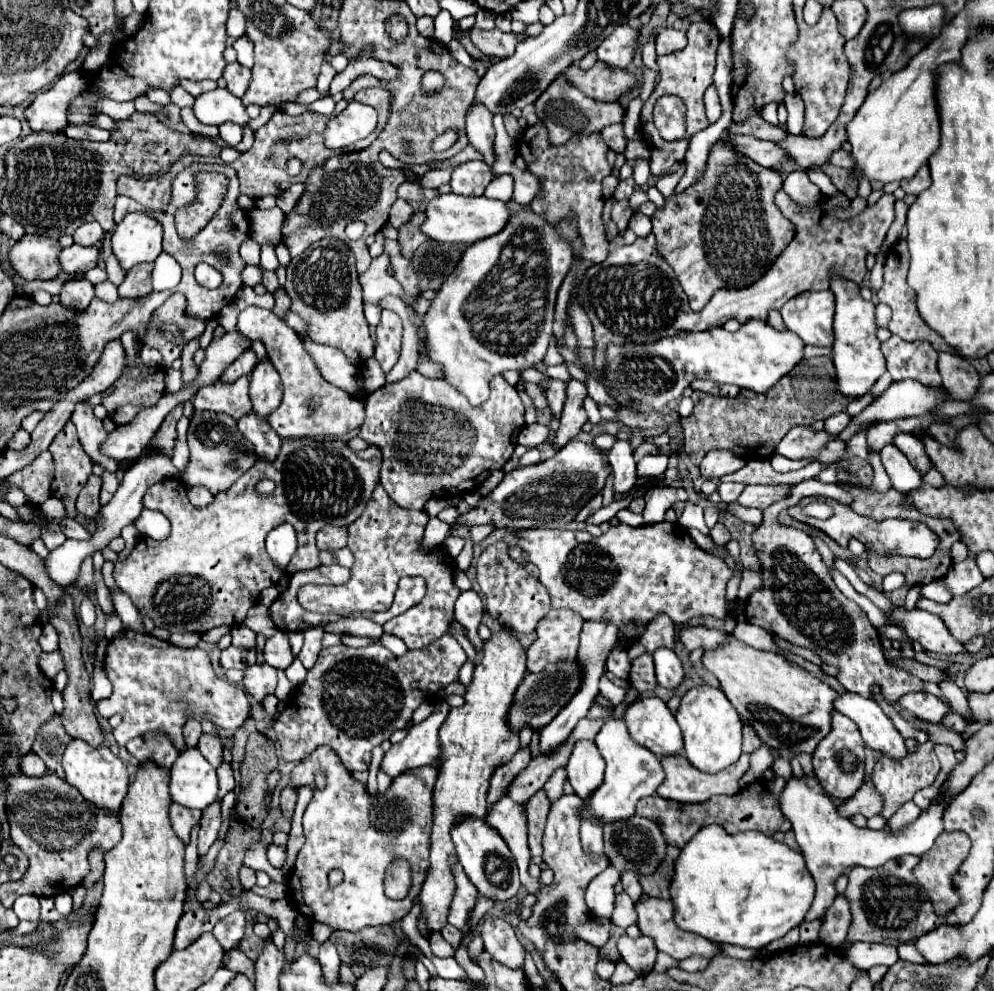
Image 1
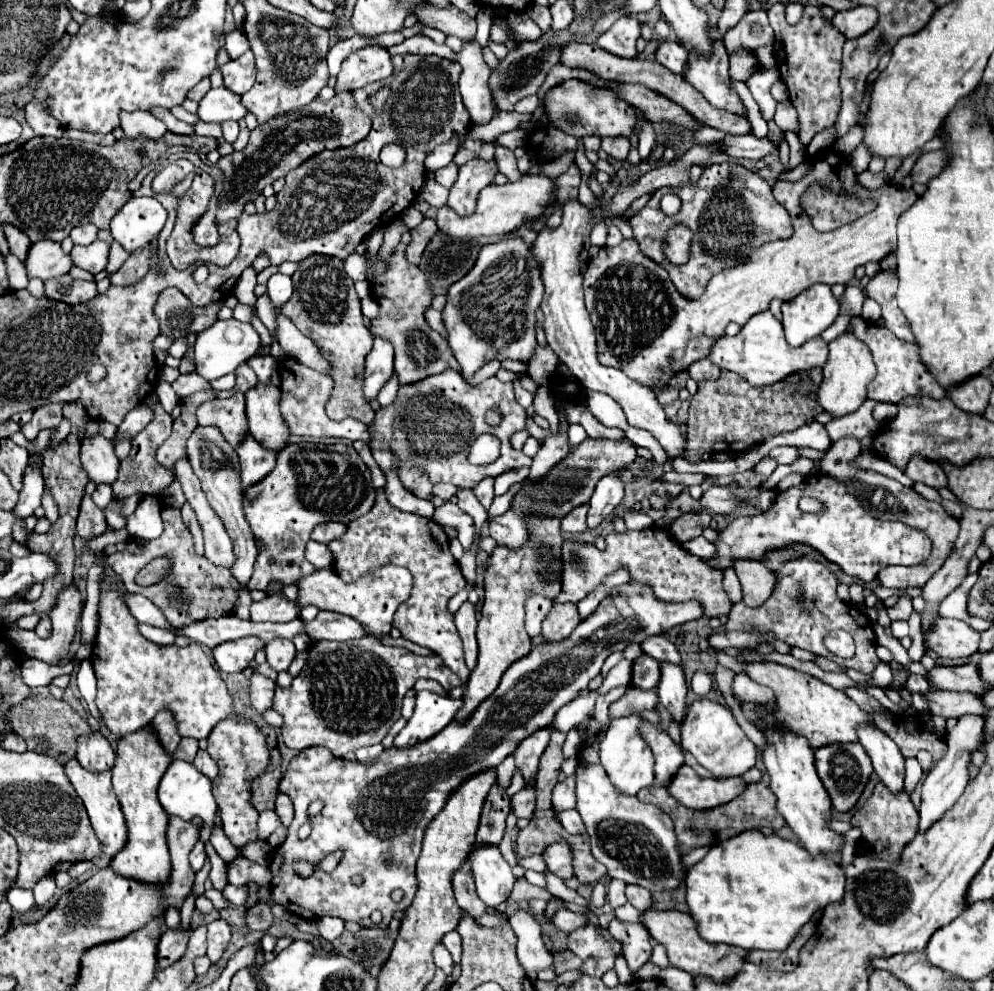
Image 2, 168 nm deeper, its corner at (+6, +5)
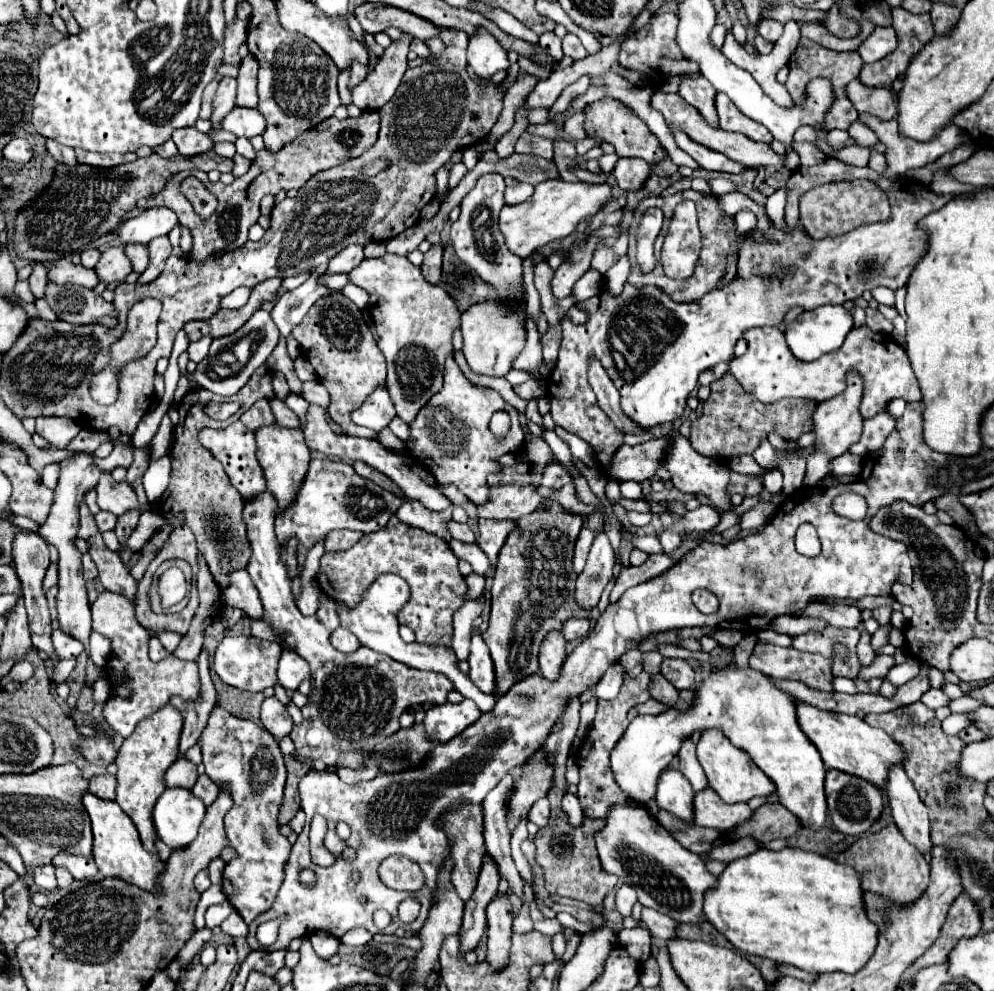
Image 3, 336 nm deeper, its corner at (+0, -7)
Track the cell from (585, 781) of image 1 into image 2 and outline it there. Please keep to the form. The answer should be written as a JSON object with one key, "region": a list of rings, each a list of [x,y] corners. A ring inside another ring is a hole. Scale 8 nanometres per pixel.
{"region":[[[578,766],[576,776],[576,810],[586,824],[592,854],[606,866],[608,874],[650,892],[676,890],[686,876],[686,868],[682,864],[682,854],[678,854],[678,838],[672,820],[662,814],[662,810],[640,802],[636,796],[618,794],[602,766]]]}

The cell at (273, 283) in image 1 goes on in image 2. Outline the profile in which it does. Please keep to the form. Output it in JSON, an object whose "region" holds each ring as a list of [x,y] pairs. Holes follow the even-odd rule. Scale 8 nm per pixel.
{"region":[[[266,294],[256,300],[256,314],[258,314],[260,322],[268,328],[268,332],[272,334],[272,338],[276,340],[276,316],[278,316],[278,312],[276,312],[276,308],[270,304],[270,298],[268,298]]]}

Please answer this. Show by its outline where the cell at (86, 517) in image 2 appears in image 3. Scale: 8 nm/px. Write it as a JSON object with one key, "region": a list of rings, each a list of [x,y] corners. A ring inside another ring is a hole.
{"region":[[[96,532],[92,538],[88,538],[88,546],[90,546],[88,554],[92,556],[94,564],[98,566],[98,578],[102,582],[102,586],[106,590],[126,594],[130,600],[134,600],[136,580],[130,576],[122,558],[104,544],[102,534]]]}

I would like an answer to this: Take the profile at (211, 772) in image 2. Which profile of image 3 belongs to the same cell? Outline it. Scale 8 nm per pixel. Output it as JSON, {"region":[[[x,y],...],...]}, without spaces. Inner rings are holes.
{"region":[[[200,774],[198,776],[198,782],[194,784],[194,788],[192,788],[192,792],[198,796],[198,798],[202,798],[202,802],[206,804],[206,806],[210,806],[212,802],[216,802],[216,798],[218,798],[218,786],[208,778],[208,774]]]}

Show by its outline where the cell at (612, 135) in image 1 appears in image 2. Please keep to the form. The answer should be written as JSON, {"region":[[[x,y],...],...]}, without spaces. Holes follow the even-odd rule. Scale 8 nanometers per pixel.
{"region":[[[602,138],[602,150],[610,158],[624,162],[630,152],[630,142],[628,142],[628,138]]]}

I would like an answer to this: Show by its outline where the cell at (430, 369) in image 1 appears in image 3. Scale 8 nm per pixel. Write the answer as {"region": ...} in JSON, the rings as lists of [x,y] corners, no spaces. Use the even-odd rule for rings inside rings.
{"region":[[[384,254],[380,258],[364,258],[360,266],[356,266],[350,272],[350,280],[364,288],[370,294],[368,310],[376,326],[378,334],[378,348],[386,356],[388,362],[388,378],[386,386],[392,394],[396,414],[410,424],[412,418],[416,418],[420,406],[428,402],[432,394],[436,394],[442,388],[442,376],[444,376],[444,362],[454,352],[452,348],[452,330],[460,326],[460,310],[452,302],[452,298],[436,284],[430,284],[422,278],[420,268],[414,266],[406,256],[398,254]]]}

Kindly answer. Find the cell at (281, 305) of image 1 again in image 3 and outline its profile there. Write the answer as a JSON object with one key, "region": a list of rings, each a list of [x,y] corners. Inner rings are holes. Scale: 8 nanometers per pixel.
{"region":[[[298,356],[298,358],[294,360],[294,370],[296,370],[296,374],[298,374],[298,378],[300,378],[302,382],[316,380],[316,370],[312,368],[312,364],[310,364],[304,356]]]}

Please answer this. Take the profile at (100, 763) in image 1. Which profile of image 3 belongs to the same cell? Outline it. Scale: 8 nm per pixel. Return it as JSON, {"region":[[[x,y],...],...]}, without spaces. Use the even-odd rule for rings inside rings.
{"region":[[[86,792],[82,796],[84,808],[92,820],[92,832],[94,832],[94,862],[102,876],[114,876],[122,878],[126,882],[132,882],[144,890],[154,892],[156,890],[156,878],[164,870],[164,862],[160,862],[154,854],[146,852],[142,848],[140,836],[136,834],[136,826],[124,814],[124,810],[118,806],[116,800],[104,800],[96,798],[94,794]]]}

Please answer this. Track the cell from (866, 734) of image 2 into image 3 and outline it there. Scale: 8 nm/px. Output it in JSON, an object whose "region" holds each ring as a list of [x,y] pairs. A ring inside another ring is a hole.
{"region":[[[896,764],[888,768],[886,782],[888,784],[884,786],[884,794],[896,826],[900,828],[904,838],[908,838],[908,842],[912,842],[922,854],[928,854],[932,848],[932,842],[928,838],[928,810],[920,802],[912,780],[906,776],[904,768]]]}

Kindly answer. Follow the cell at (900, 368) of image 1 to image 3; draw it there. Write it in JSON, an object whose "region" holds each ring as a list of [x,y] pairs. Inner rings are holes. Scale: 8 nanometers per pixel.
{"region":[[[868,326],[852,328],[840,350],[828,352],[816,362],[800,362],[786,346],[786,338],[778,328],[752,328],[746,332],[748,350],[730,362],[730,372],[756,400],[770,404],[782,398],[806,398],[824,402],[840,394],[846,386],[846,372],[858,370],[864,376],[864,398],[860,414],[872,418],[886,408],[894,398],[903,398],[907,403],[922,400],[922,390],[908,360],[908,352],[896,344],[890,334],[872,332]]]}

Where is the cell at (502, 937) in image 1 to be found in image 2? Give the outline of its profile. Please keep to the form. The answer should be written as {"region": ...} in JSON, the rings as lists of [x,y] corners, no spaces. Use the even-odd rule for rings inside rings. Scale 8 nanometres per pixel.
{"region":[[[464,864],[456,870],[456,902],[472,918],[478,918],[486,912],[484,902],[478,898],[474,890],[474,878],[470,874],[470,864]]]}

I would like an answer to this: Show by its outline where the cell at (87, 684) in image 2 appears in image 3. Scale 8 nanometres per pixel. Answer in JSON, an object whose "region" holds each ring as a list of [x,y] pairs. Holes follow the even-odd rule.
{"region":[[[100,678],[98,682],[94,682],[92,686],[94,690],[94,702],[96,704],[104,704],[108,700],[108,690],[110,690],[110,682],[106,678]]]}

